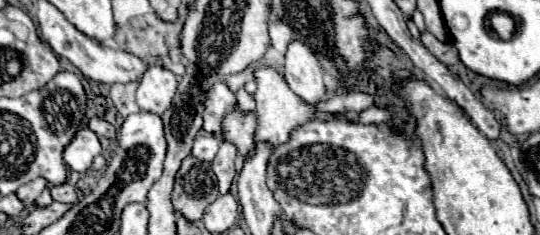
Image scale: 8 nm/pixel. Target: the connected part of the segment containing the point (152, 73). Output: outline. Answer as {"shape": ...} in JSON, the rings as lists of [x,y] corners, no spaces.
{"shape":[[[149,67],[137,87],[137,105],[143,111],[163,115],[177,93],[177,77],[163,67]]]}

